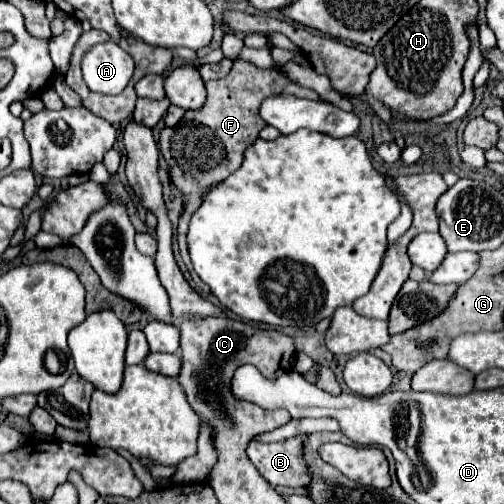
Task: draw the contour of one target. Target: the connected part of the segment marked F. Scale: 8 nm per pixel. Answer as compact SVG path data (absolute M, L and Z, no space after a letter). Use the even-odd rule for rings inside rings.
M242 60L234 62L228 76L204 84L208 92L204 106L200 110L186 110L180 124L162 128L158 138L160 152L170 166L170 178L184 194L184 214L180 224L188 224L190 214L202 204L206 186L226 180L240 168L246 148L256 142L258 132L264 128L264 120L258 116L258 106L266 96L294 94L298 98L322 100L314 90L292 82L278 66L264 70Z

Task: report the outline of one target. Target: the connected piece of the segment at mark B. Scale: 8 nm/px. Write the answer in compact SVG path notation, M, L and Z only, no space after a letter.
M298 434L294 438L268 444L250 440L248 458L272 486L282 484L292 488L308 488L312 476L302 456L304 440L306 434Z

